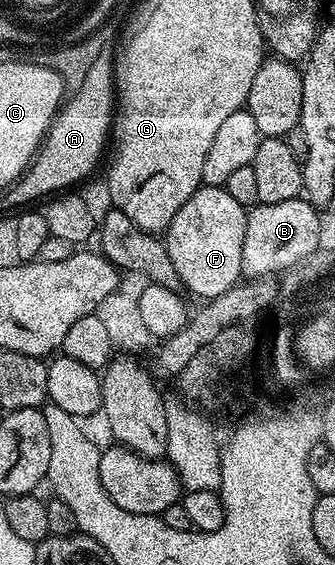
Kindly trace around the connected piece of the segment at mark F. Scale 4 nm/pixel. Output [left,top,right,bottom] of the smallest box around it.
[163,187,247,301]

